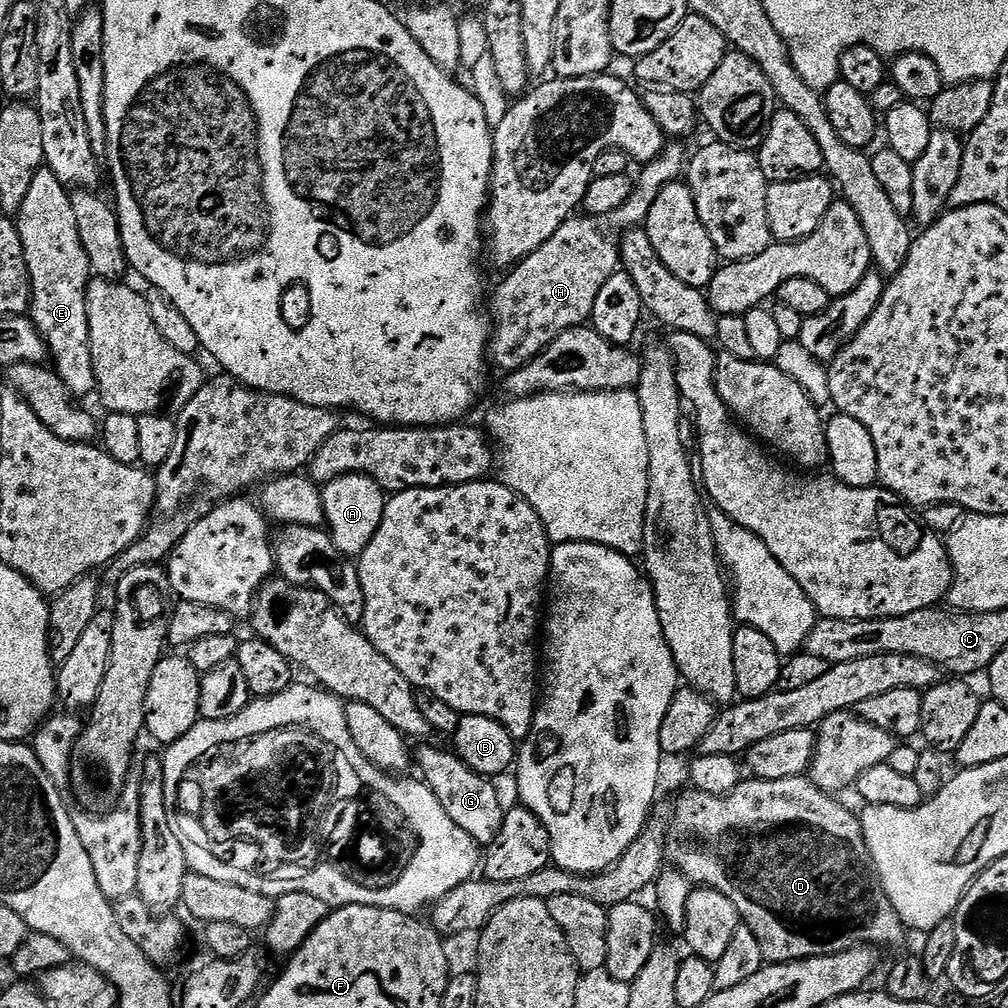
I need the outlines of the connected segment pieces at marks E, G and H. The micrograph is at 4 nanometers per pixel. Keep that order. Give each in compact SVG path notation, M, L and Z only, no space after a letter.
M47 166L40 168L38 174L34 174L30 194L26 194L26 202L22 202L18 227L24 257L28 263L28 277L32 283L30 318L42 334L44 345L48 348L51 367L62 378L69 392L95 393L94 358L90 354L90 318L86 314L86 294L88 281L93 279L92 267L86 250L82 248L82 238L78 238L78 222L74 222L74 206L69 189L62 182L58 182L58 178Z
M428 744L425 748L415 749L414 764L420 767L419 775L428 789L442 802L442 810L454 821L454 826L466 830L477 846L487 846L494 842L494 838L502 830L506 804L500 801L500 792L493 781L487 776L479 776L460 761L455 751L435 748Z
M669 143L660 155L641 167L644 169L641 170L640 177L638 175L635 177L630 198L626 198L626 202L622 202L618 210L614 210L608 216L587 214L569 216L566 222L562 222L562 226L558 226L558 230L554 230L550 238L546 238L546 242L542 242L542 246L538 246L538 250L531 252L525 260L520 261L505 275L509 276L497 286L496 293L493 296L491 293L490 296L491 363L493 360L498 367L504 368L505 373L518 370L530 363L538 354L542 354L542 350L546 350L546 346L550 346L550 342L554 342L558 334L571 328L585 327L591 321L594 302L598 299L602 286L606 286L606 282L610 282L610 278L621 267L618 234L629 228L641 227L644 219L650 214L650 206L654 206L658 194L662 194L667 184L677 183L685 175L686 152L684 156L684 148L680 144L683 143Z

